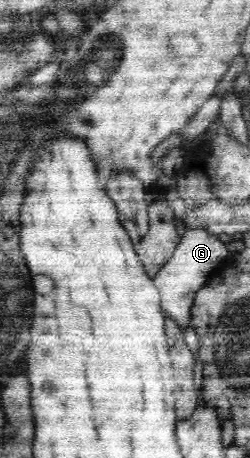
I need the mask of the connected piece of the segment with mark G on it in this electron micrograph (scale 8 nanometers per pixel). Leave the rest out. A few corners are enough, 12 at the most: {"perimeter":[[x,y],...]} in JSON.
{"perimeter":[[204,229],[184,233],[153,277],[183,332],[196,293],[231,257]]}

